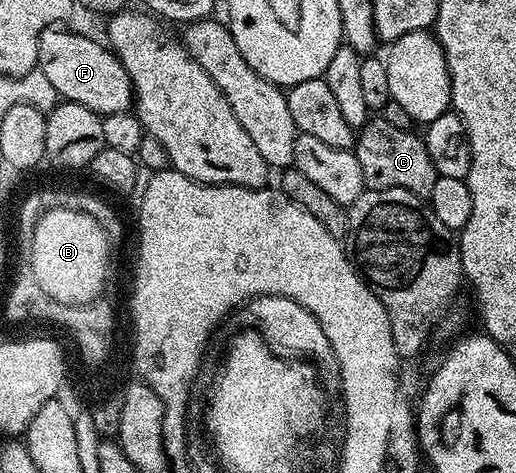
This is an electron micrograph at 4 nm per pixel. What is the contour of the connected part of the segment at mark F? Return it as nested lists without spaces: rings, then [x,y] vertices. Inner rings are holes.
[[[53,26],[40,35],[38,70],[46,74],[61,101],[72,100],[78,106],[86,106],[86,110],[94,110],[102,118],[129,111],[134,104],[130,74],[126,74],[111,47],[100,45],[88,36],[75,36],[72,32],[60,30]]]

